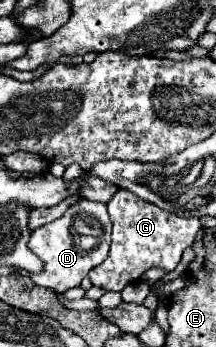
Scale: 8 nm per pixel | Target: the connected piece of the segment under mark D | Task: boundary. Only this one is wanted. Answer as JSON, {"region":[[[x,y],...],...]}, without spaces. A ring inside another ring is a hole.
{"region":[[[80,199],[60,219],[32,231],[28,247],[44,261],[44,271],[30,279],[36,285],[48,287],[56,293],[64,293],[72,287],[80,287],[80,281],[108,257],[110,231],[112,231],[112,223],[106,205]]]}

